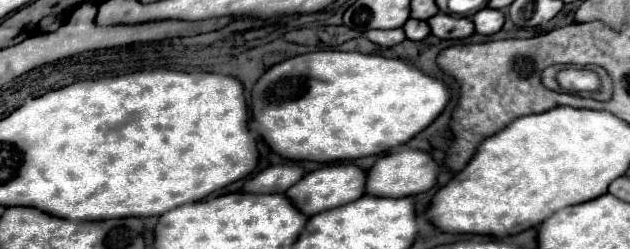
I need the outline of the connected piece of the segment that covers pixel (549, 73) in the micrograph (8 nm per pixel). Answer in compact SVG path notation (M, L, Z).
M550 66L550 68L546 68L544 72L542 72L542 84L546 86L546 88L550 88L550 90L560 90L560 86L558 86L558 82L556 82L556 72L560 70L560 66Z

